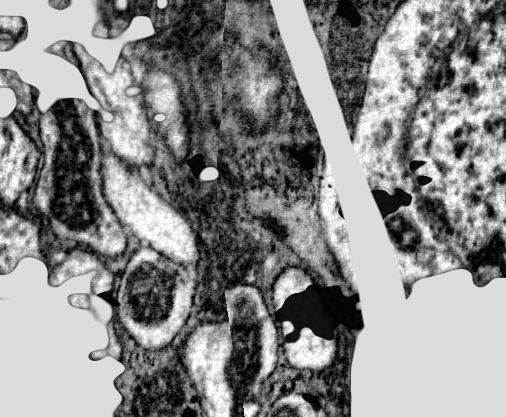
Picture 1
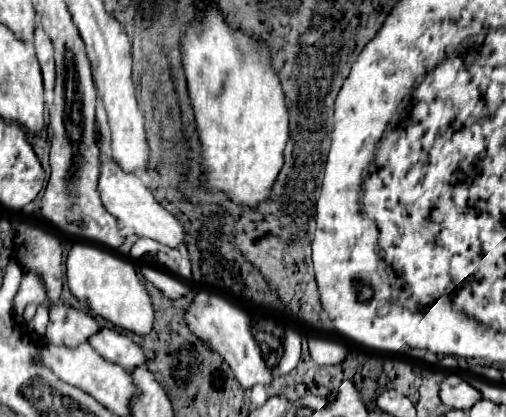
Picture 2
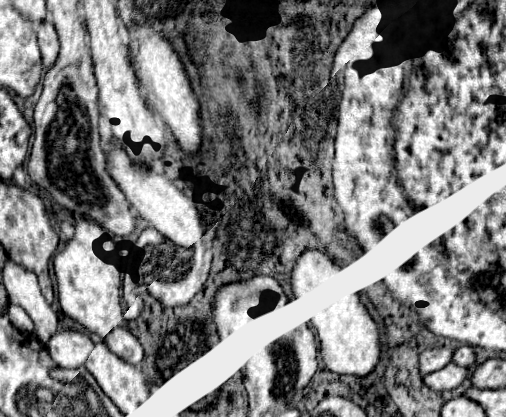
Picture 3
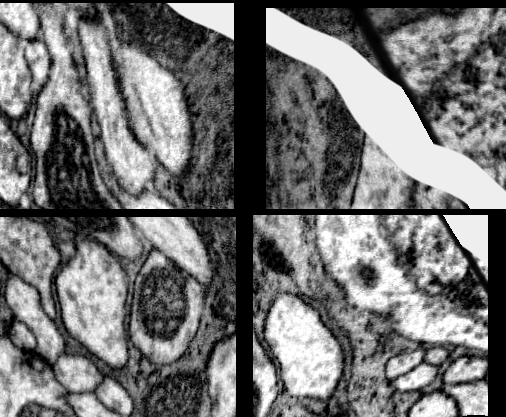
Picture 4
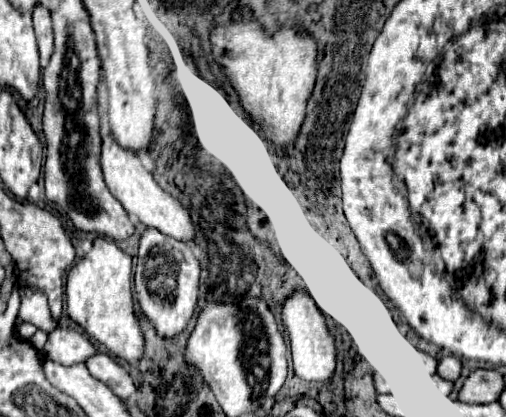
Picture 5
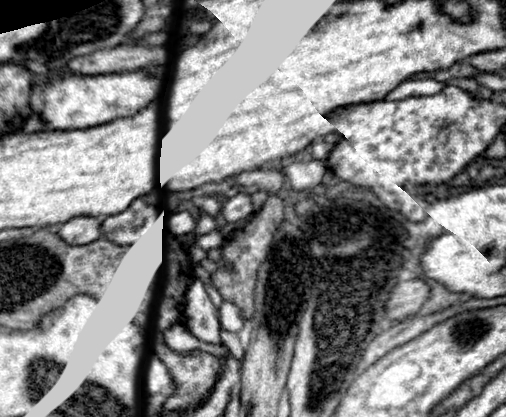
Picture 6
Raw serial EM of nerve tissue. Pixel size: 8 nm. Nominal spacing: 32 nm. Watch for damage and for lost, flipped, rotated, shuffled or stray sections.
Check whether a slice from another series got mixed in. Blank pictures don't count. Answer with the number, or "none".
6

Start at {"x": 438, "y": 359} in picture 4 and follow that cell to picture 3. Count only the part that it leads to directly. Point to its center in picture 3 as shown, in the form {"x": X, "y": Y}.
{"x": 464, "y": 357}

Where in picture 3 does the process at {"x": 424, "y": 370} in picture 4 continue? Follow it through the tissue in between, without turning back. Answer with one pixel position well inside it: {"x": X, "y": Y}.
{"x": 447, "y": 379}

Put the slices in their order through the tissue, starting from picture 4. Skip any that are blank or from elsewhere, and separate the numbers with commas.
4, 3, 1, 5, 2

